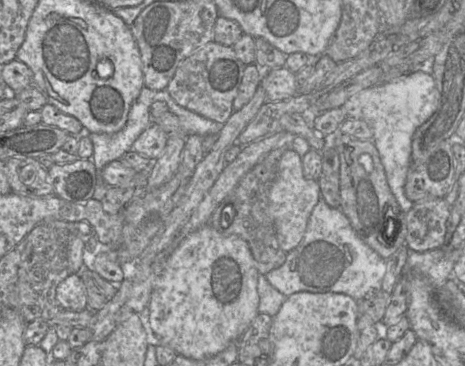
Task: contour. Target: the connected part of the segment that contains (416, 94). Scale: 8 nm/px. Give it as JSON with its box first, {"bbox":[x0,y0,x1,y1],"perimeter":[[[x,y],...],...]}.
{"bbox":[340,71,440,214],"perimeter":[[[423,71],[412,72],[386,83],[378,83],[351,96],[340,107],[347,119],[364,120],[373,130],[373,143],[384,167],[387,183],[402,211],[407,214],[413,202],[404,191],[407,173],[411,165],[412,139],[416,130],[437,110],[440,93],[434,77]]]}

